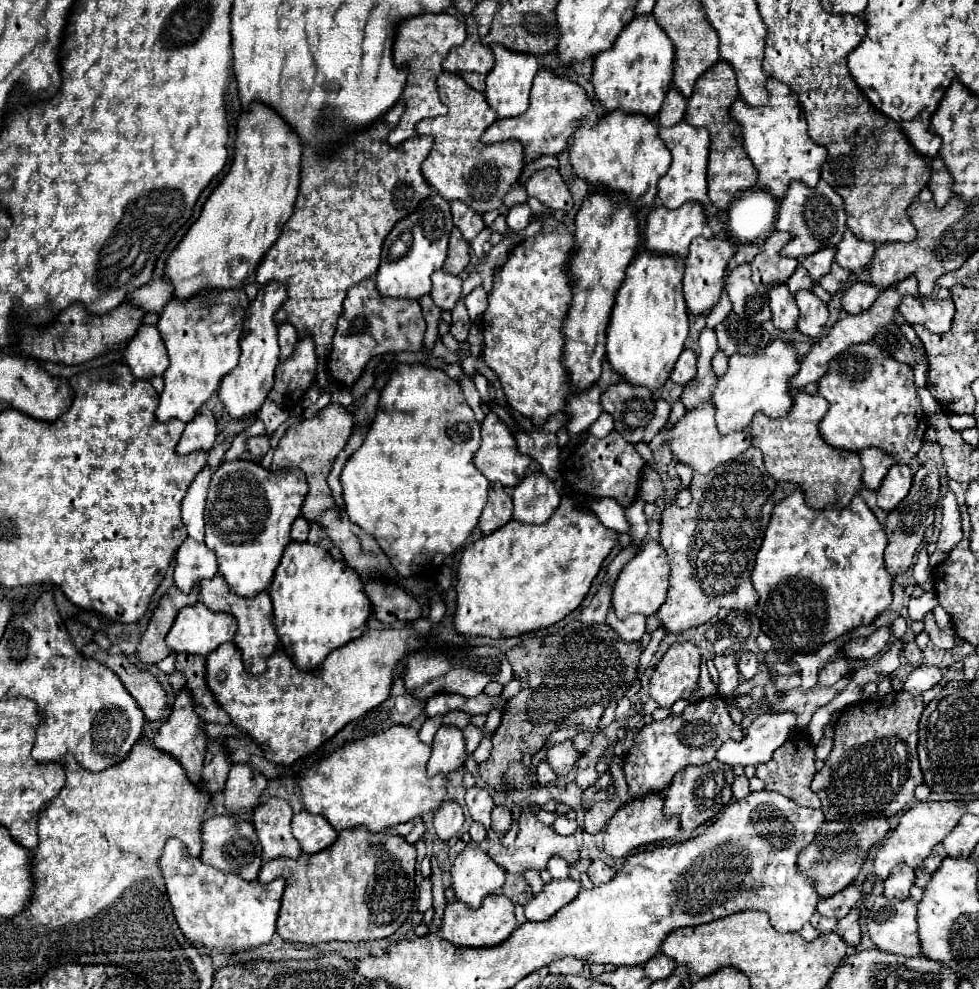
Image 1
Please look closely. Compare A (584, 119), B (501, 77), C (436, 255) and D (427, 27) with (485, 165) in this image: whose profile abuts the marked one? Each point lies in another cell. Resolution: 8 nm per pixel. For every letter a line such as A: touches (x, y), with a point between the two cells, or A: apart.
A: touches (503, 140)
B: touches (490, 105)
C: touches (442, 196)
D: touches (440, 100)

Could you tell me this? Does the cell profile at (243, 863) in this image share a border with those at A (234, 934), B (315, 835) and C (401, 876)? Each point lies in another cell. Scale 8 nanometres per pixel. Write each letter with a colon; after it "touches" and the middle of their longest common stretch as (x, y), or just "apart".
A: touches (225, 871)
B: apart
C: touches (259, 870)

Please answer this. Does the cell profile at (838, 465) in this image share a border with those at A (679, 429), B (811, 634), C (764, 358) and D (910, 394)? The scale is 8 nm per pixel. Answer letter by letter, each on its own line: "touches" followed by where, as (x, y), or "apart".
A: touches (750, 436)
B: touches (824, 507)
C: touches (773, 416)
D: touches (820, 433)

